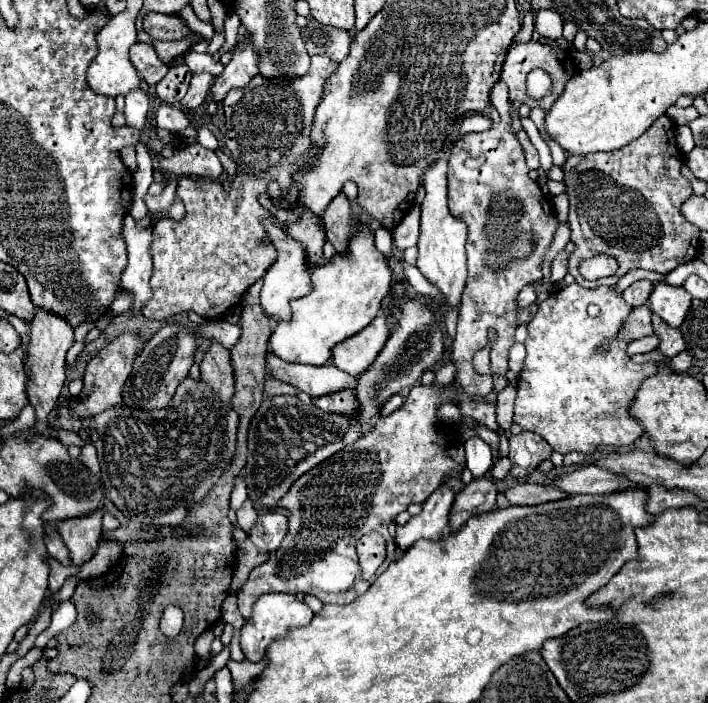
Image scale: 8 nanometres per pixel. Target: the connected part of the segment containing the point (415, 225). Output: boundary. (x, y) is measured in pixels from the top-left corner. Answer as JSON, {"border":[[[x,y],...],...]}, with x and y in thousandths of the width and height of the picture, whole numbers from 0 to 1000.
{"border":[[[585,290],[579,302],[571,307],[571,313],[559,321],[554,330],[556,350],[562,356],[573,356],[579,350],[588,350],[590,341],[590,324],[593,324],[593,290]]]}

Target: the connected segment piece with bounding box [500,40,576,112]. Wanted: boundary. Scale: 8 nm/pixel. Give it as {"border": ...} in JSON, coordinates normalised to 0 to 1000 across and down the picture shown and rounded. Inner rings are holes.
{"border":[[[749,57],[743,63],[723,63],[720,65],[720,71],[715,77],[715,85],[712,85],[712,94],[709,94],[709,102],[706,102],[706,114],[718,122],[720,139],[732,139],[746,154],[766,154],[766,156],[774,159],[780,154],[780,148],[785,145],[785,139],[791,139],[791,134],[797,131],[799,117],[811,105],[814,105],[814,94],[811,94],[811,88],[802,80],[797,80],[797,71],[791,65],[777,65],[777,63],[766,63],[766,60]],[[754,97],[766,97],[766,100],[771,100],[777,105],[777,111],[782,111],[782,128],[780,128],[780,134],[771,137],[771,139],[766,139],[763,145],[757,145],[757,142],[751,142],[751,139],[743,137],[743,108]]]}

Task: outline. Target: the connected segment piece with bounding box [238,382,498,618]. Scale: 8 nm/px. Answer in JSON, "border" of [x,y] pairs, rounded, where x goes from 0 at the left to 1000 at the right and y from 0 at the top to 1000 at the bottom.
{"border":[[[590,543],[559,586],[537,595],[534,603],[514,615],[500,632],[424,677],[393,714],[393,723],[410,728],[407,760],[390,791],[395,802],[367,802],[353,814],[336,842],[339,873],[353,879],[362,853],[381,842],[444,845],[458,859],[492,859],[514,845],[525,825],[517,828],[511,822],[503,771],[523,757],[542,762],[545,797],[534,811],[534,817],[540,817],[559,794],[559,774],[548,760],[548,745],[571,728],[576,717],[599,714],[627,683],[653,677],[655,663],[633,643],[636,632],[647,623],[647,612],[619,600],[619,580],[630,572],[701,575],[701,563],[701,555],[689,563],[661,563],[644,546],[619,549],[613,543],[599,549]]]}

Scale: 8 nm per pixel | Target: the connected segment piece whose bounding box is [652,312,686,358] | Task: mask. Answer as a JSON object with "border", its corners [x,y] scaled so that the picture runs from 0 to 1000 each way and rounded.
{"border":[[[921,444],[921,464],[924,464],[924,475],[927,475],[929,484],[932,484],[932,489],[929,489],[927,498],[932,498],[941,509],[949,509],[949,506],[955,506],[958,501],[969,498],[969,489],[966,489],[966,481],[963,481],[960,469],[944,464],[944,461],[941,461],[932,450],[927,450],[924,444]]]}

